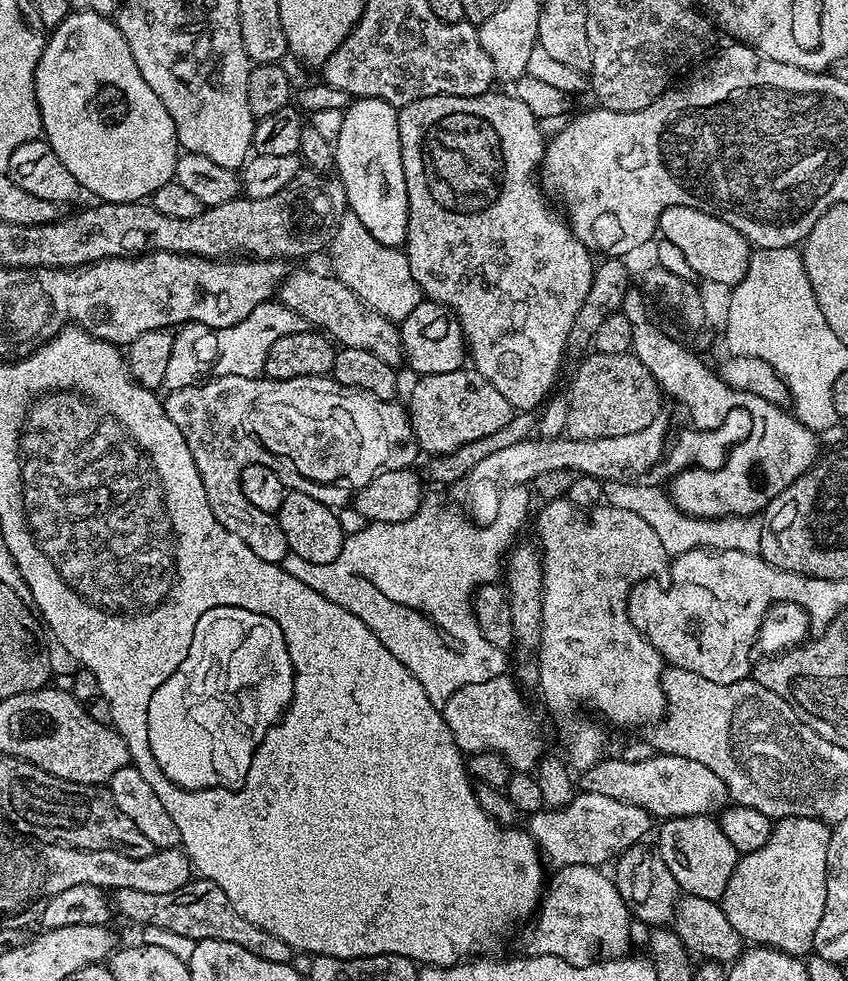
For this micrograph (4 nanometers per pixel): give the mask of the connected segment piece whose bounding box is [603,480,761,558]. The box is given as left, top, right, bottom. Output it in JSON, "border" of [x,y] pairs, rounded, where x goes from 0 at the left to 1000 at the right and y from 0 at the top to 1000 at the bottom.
{"border":[[[733,489],[713,492],[711,509],[723,518],[743,520],[752,524],[752,528],[762,528],[762,532],[771,539],[771,544],[781,548],[789,568],[803,567],[820,559],[837,559],[846,563],[870,561],[895,564],[897,536],[895,529],[884,526],[851,526],[848,530],[827,530],[824,526],[813,526],[811,523],[802,521],[791,509],[784,503],[782,506],[776,498],[750,492]]]}

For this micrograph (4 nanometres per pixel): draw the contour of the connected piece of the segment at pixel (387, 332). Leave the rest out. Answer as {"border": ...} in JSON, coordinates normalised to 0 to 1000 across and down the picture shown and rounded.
{"border":[[[341,276],[328,295],[328,306],[336,314],[351,320],[360,331],[386,340],[397,352],[417,357],[436,357],[436,361],[450,365],[450,369],[466,376],[478,370],[468,327],[458,326],[434,313],[396,280]]]}

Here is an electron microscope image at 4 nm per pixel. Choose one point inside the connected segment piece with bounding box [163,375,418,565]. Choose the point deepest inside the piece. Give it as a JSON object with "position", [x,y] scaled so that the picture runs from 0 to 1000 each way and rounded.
{"position":[390,448]}

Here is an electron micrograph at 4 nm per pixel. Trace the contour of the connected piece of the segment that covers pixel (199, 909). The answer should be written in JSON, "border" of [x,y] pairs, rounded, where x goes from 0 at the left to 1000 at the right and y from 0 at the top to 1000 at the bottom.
{"border":[[[228,895],[219,903],[205,907],[200,911],[167,911],[167,907],[136,906],[134,926],[143,930],[153,941],[160,943],[186,944],[188,947],[200,948],[215,952],[226,958],[261,958],[276,960],[295,972],[304,972],[304,977],[314,977],[314,981],[338,983],[347,975],[347,967],[333,956],[323,956],[309,947],[301,946],[276,924],[271,924],[271,915],[251,897]]]}

